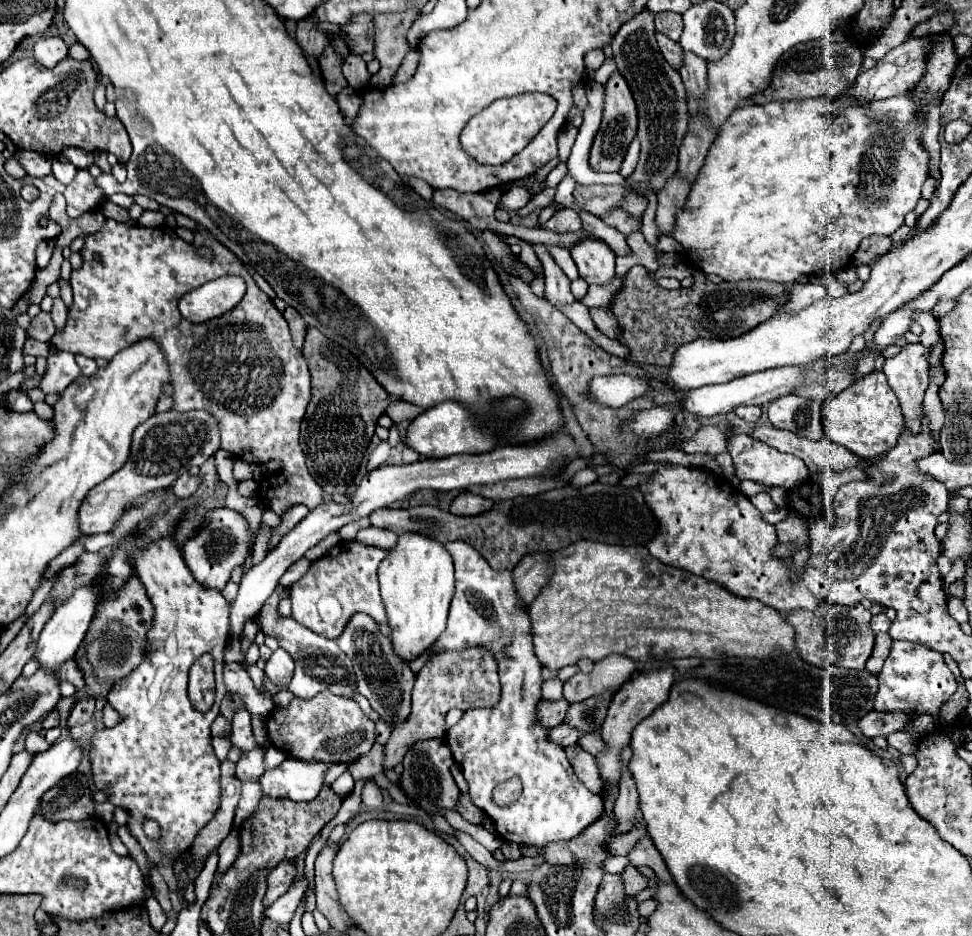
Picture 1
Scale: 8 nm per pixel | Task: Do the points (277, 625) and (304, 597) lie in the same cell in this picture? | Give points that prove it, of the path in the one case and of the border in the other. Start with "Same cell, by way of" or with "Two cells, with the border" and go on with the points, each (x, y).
Two cells, with the border (291, 615), (296, 622), (306, 626), (312, 632), (324, 638), (337, 639)

